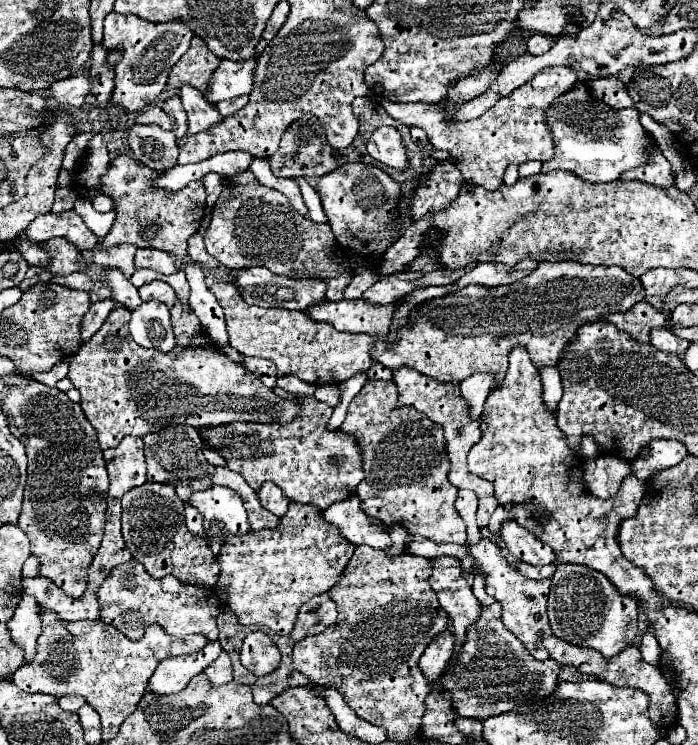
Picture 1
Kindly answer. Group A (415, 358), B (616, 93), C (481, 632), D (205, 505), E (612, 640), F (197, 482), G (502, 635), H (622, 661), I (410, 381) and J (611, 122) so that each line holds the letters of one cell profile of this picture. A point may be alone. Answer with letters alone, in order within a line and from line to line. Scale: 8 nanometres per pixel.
A
B
C G
D
E
F
H
I
J

